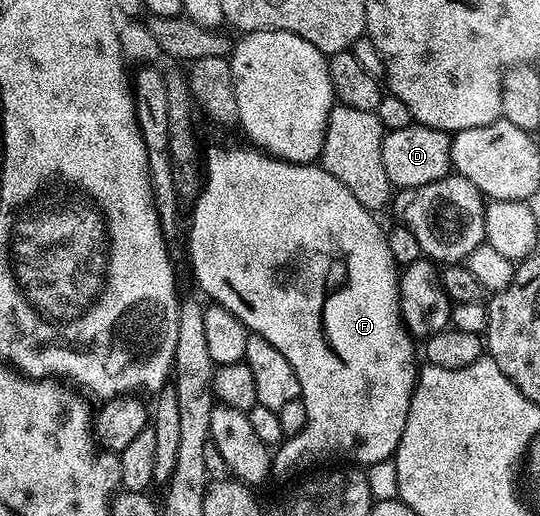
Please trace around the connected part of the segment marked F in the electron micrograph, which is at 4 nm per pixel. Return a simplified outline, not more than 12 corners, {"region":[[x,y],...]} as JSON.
{"region":[[211,145],[189,266],[289,359],[274,450],[390,462],[415,389],[387,233],[322,164]]}

